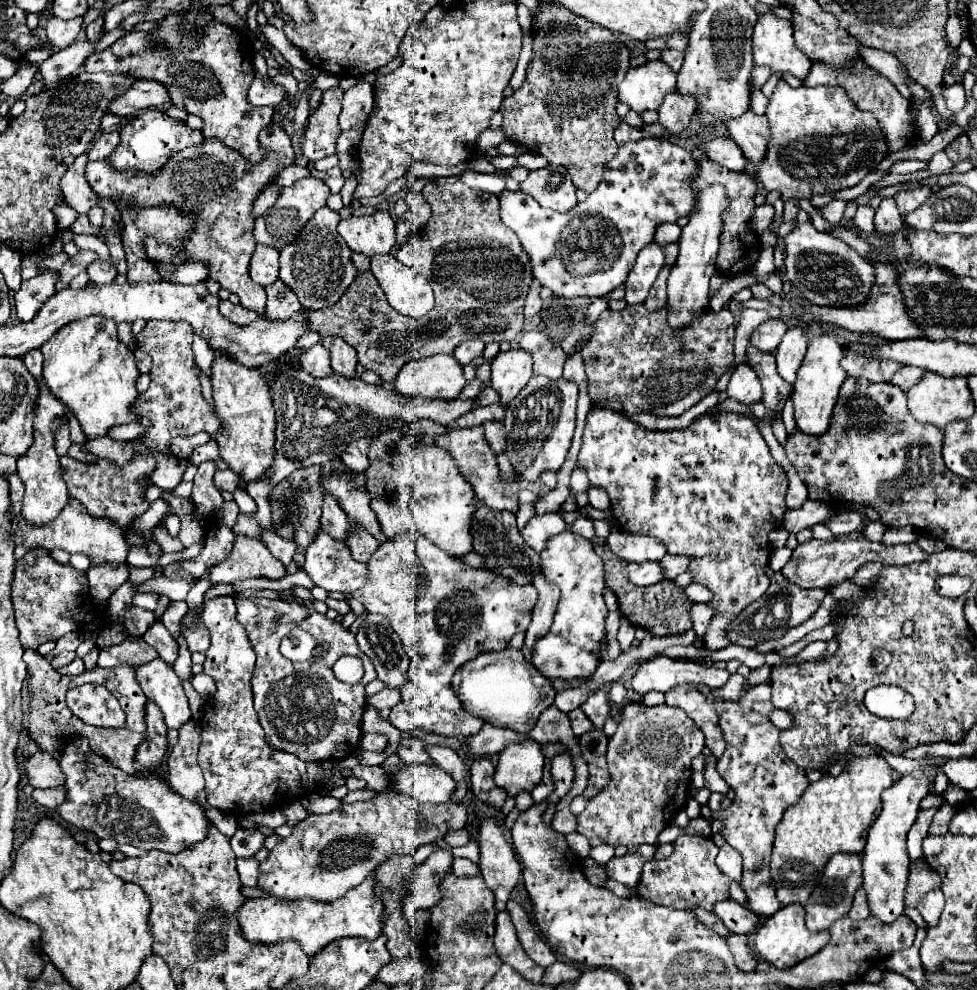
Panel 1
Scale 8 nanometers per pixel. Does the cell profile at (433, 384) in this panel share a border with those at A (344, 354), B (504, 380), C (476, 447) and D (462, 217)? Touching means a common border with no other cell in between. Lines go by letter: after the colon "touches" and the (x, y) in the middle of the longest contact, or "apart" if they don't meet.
A: apart
B: apart
C: apart
D: touches (418, 358)

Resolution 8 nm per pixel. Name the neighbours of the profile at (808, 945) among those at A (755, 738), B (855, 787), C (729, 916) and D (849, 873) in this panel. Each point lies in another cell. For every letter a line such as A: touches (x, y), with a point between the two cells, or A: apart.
A: touches (772, 914)
B: touches (793, 902)
C: touches (757, 927)
D: touches (807, 926)

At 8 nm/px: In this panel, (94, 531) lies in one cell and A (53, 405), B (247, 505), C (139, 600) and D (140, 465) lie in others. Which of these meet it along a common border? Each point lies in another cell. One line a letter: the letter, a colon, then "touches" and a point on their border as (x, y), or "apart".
A: touches (21, 506)
B: apart
C: apart
D: touches (95, 516)

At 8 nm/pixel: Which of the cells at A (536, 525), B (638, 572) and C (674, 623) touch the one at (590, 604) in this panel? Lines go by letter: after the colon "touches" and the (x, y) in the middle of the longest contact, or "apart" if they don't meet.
A: touches (549, 539)
B: apart
C: touches (602, 563)

